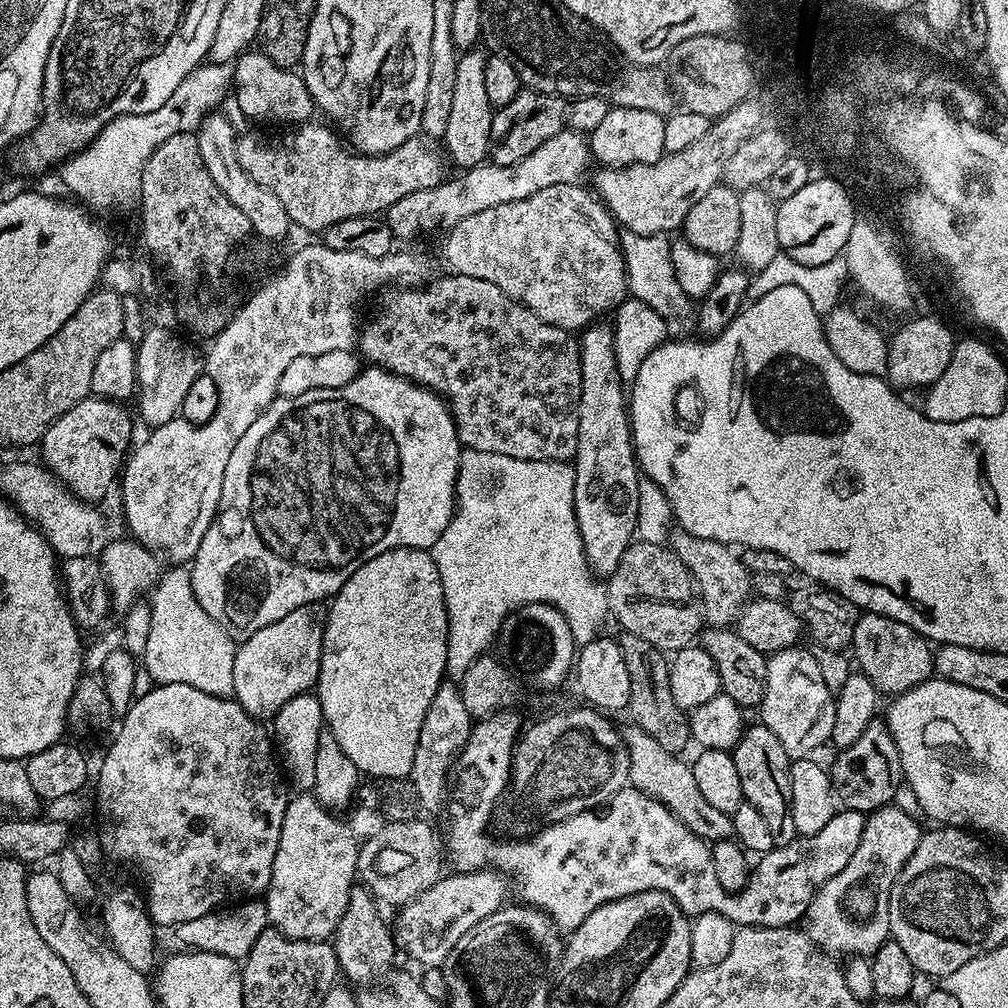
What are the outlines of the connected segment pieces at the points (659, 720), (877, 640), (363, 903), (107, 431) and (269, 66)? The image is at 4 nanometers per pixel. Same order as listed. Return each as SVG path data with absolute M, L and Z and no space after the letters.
M624 634L621 637L618 643L624 655L626 670L630 674L630 698L626 712L632 715L631 723L646 730L646 734L650 734L650 738L654 738L654 742L660 743L666 750L683 753L683 748L690 744L690 720L685 709L679 708L674 702L674 694L670 694L670 664L665 653L637 636Z
M864 612L857 615L850 652L856 655L855 667L866 678L870 678L870 682L874 682L877 692L888 698L895 698L915 684L922 683L934 672L933 645L914 630L910 630L910 626L894 622L894 618L886 618L882 614Z
M353 887L346 910L336 926L334 947L340 963L340 972L348 975L353 980L353 985L368 986L376 982L371 980L378 979L395 962L396 956L398 957L398 945L393 929L389 925L388 928L384 925L384 920L376 907L377 901L367 888Z
M90 394L78 402L78 406L70 406L70 410L55 420L40 439L38 451L43 467L80 500L100 502L111 488L113 491L121 475L134 444L132 416L124 408L127 407L121 401Z
M259 50L243 52L236 58L234 67L232 87L242 115L252 120L273 120L276 124L291 126L299 126L313 119L314 101L299 71L278 66Z

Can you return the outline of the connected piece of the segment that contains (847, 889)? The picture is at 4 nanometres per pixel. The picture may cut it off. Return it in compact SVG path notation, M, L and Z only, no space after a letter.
M890 803L876 812L867 813L862 842L858 842L858 850L854 850L850 862L846 862L846 870L838 870L838 874L834 874L830 882L823 884L812 895L806 913L806 931L817 948L832 958L871 957L889 939L890 890L898 874L906 866L910 854L914 854L922 835L919 822L910 813L896 807L895 803Z

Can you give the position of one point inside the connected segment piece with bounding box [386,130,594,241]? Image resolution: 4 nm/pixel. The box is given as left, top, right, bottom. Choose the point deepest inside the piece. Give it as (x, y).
(563, 159)

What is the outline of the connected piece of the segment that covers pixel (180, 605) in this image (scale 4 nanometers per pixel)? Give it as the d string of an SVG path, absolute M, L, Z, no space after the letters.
M172 566L165 571L150 592L150 636L142 657L142 668L153 676L156 684L173 684L182 682L186 686L194 686L198 690L206 690L206 694L231 697L237 691L234 686L234 658L237 641L210 614L200 608L198 598L194 594L192 574L187 567Z

